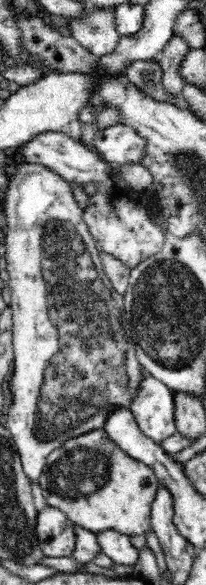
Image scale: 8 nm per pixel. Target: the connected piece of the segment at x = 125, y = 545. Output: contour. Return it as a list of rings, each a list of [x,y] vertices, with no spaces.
[[[105,530],[96,534],[101,550],[115,565],[135,566],[139,560],[139,549],[131,543],[131,539],[126,534],[121,534],[116,530]]]

